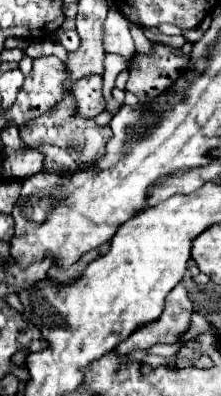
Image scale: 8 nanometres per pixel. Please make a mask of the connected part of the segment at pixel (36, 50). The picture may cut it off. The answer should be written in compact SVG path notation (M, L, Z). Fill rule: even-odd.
M33 41L25 53L29 57L41 57L41 55L57 55L61 61L67 61L67 51L63 47L57 47L57 43L51 43L51 41Z

